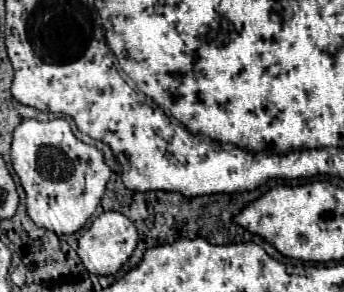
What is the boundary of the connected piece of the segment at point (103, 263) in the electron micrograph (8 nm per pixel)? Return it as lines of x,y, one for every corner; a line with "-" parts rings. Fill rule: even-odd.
105,211
79,237
77,255
79,255
83,267
89,273
93,273
93,275
113,275
131,257
131,253
133,253
135,247
137,247
137,231
135,231
135,225
125,215
121,215
117,211

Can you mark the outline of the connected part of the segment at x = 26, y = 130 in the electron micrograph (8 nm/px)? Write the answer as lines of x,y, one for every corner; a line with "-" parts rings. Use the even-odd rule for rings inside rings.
25,119
13,131
13,169
27,195
27,213
35,225
61,233
79,231
97,209
111,177
103,153
95,145
79,141
65,119

